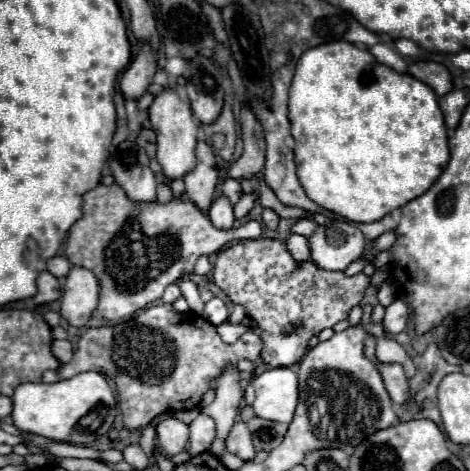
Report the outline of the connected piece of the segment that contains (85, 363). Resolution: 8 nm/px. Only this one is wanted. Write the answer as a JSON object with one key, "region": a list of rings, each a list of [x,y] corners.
{"region":[[[153,305],[119,325],[87,329],[77,343],[71,363],[61,365],[57,371],[47,371],[43,383],[71,379],[85,371],[105,373],[117,385],[125,427],[143,429],[161,413],[197,407],[225,365],[239,359],[255,361],[261,349],[263,341],[253,331],[247,331],[237,343],[227,345],[215,325],[205,317],[197,313],[175,313],[173,305]]]}

